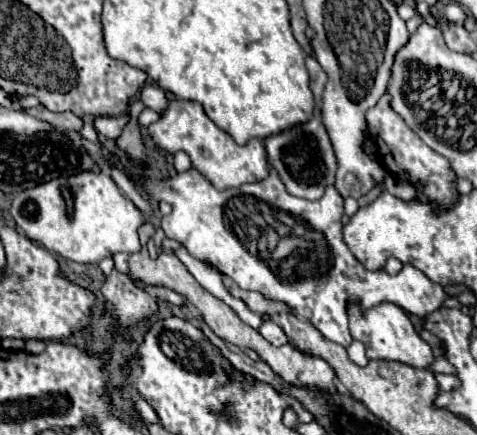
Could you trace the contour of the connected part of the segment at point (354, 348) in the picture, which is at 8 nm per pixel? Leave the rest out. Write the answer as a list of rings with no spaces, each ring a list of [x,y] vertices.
[[[352,341],[352,343],[350,343],[350,347],[348,347],[346,351],[348,351],[348,357],[350,357],[356,365],[364,367],[364,365],[368,363],[368,357],[366,357],[366,353],[364,353],[364,345],[362,345],[362,343]]]

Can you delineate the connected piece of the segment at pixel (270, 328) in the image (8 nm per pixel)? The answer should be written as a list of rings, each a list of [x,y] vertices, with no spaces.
[[[264,321],[258,331],[260,331],[260,335],[262,335],[268,343],[272,343],[272,345],[284,345],[284,343],[288,343],[286,333],[284,333],[276,323],[272,323],[272,321]]]

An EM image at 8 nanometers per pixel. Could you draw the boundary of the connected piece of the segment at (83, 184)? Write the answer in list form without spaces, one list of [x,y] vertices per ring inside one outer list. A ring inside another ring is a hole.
[[[82,171],[22,191],[14,197],[10,213],[28,239],[76,263],[100,263],[118,251],[128,255],[140,251],[138,227],[146,221],[104,171]]]

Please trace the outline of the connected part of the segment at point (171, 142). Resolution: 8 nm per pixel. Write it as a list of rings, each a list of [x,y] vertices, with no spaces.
[[[168,99],[168,107],[162,111],[156,123],[148,125],[148,133],[160,149],[172,155],[180,149],[188,153],[192,167],[198,169],[204,179],[208,179],[208,183],[212,183],[216,189],[240,187],[244,183],[260,181],[268,175],[268,161],[262,141],[252,139],[246,145],[236,145],[236,141],[226,131],[214,125],[214,121],[204,113],[200,103]]]

